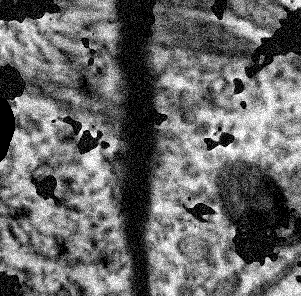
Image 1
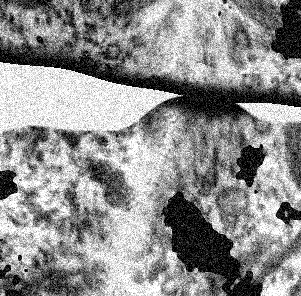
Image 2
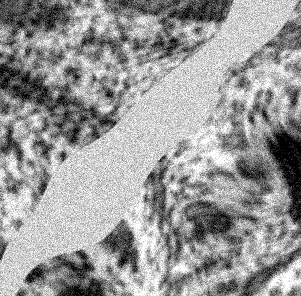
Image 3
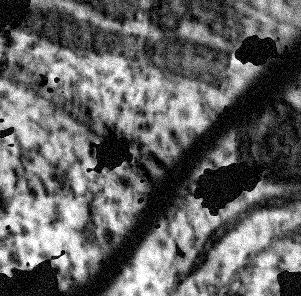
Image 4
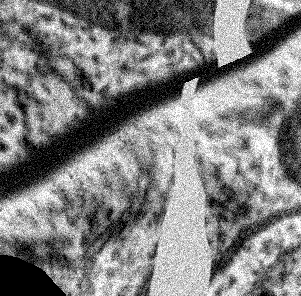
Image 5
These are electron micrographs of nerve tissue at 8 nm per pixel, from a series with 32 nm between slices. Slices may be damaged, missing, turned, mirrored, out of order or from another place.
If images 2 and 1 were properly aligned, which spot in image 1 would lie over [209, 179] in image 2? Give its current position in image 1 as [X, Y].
[166, 226]

